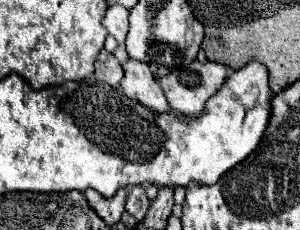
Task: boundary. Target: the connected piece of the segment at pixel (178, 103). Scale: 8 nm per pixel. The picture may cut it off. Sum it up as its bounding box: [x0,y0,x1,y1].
[160,60,228,116]

